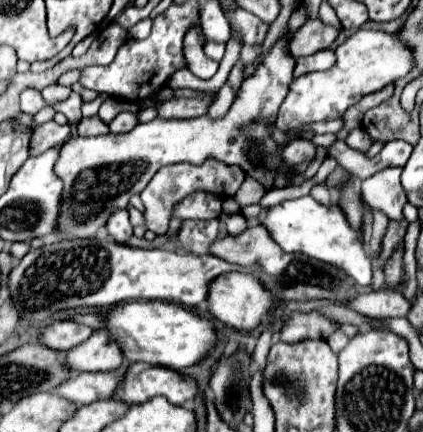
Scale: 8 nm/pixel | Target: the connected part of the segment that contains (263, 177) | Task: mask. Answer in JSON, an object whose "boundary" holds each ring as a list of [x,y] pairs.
{"boundary":[[[287,35],[273,45],[273,49],[269,51],[265,63],[257,69],[257,73],[243,81],[241,91],[237,93],[231,109],[219,119],[213,119],[209,115],[201,115],[201,117],[193,117],[193,119],[159,119],[157,117],[149,123],[137,125],[133,131],[123,133],[123,135],[107,133],[107,135],[99,135],[99,137],[69,139],[61,147],[61,157],[55,163],[55,173],[65,183],[65,187],[63,187],[65,199],[61,203],[61,213],[59,213],[59,231],[69,233],[71,237],[95,235],[95,231],[107,223],[109,215],[117,207],[127,207],[131,195],[141,193],[147,187],[147,183],[159,171],[159,167],[181,163],[181,161],[201,165],[207,159],[217,159],[227,165],[237,165],[245,171],[245,175],[259,181],[267,191],[273,189],[273,177],[279,175],[283,159],[279,153],[279,145],[271,139],[271,127],[275,125],[279,105],[283,103],[283,99],[289,91],[289,83],[293,81],[293,67],[295,67],[295,59],[285,53],[285,45],[287,45]]]}

